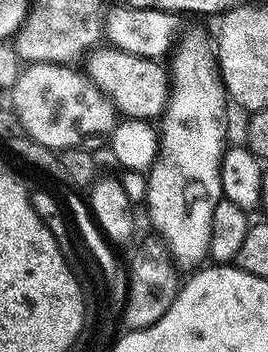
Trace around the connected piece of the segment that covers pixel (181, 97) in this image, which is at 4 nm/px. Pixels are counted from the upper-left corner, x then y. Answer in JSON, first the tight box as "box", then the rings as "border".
{"box":[146,32,230,270],"border":[[[188,32],[184,37],[181,35],[171,53],[171,60],[168,105],[158,120],[159,148],[156,160],[146,172],[146,205],[148,204],[148,220],[157,232],[153,233],[167,248],[172,260],[181,269],[196,270],[209,259],[210,218],[214,218],[214,206],[218,206],[224,194],[220,164],[226,151],[224,139],[228,136],[228,124],[224,121],[224,115],[230,109],[230,100],[224,91],[224,81],[220,79],[220,69],[209,37],[207,40],[200,32]]]}

